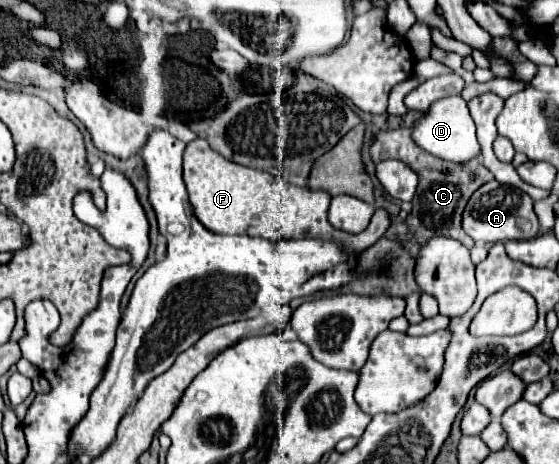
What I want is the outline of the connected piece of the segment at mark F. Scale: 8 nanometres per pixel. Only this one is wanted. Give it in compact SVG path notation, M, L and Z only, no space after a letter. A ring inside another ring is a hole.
M194 139L184 151L184 183L188 187L196 217L202 225L206 225L206 229L214 233L252 235L270 241L332 239L348 245L352 253L360 253L362 249L368 249L380 237L384 237L390 227L388 211L378 209L374 213L374 221L370 221L370 225L362 233L350 235L346 231L338 231L328 221L328 207L332 201L328 193L296 187L284 183L282 179L276 179L268 171L256 171L232 163L220 157L220 153L212 151L212 147L204 139Z

